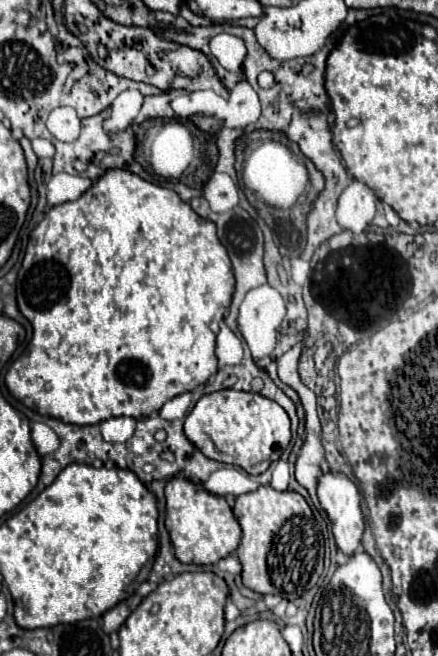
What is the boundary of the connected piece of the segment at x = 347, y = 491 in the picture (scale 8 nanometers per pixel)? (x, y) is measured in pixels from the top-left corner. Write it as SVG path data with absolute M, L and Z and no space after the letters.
M327 472L319 478L317 496L319 496L319 502L321 502L323 510L327 512L329 520L333 524L333 536L337 540L339 550L347 558L353 556L361 546L361 538L363 538L363 530L365 530L365 520L363 520L363 514L361 514L361 494L359 494L357 486L345 474Z

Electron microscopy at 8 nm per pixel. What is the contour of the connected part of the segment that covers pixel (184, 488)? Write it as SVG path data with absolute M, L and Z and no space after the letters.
M171 478L165 486L167 516L165 526L169 530L175 556L185 564L209 566L237 550L241 542L241 526L235 520L225 498L209 494L201 484L191 478Z

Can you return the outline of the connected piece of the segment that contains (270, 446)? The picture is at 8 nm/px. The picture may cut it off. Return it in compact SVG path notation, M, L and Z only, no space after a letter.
M219 390L197 400L185 418L185 436L211 460L239 466L247 474L261 474L289 446L291 420L277 402L257 392Z

